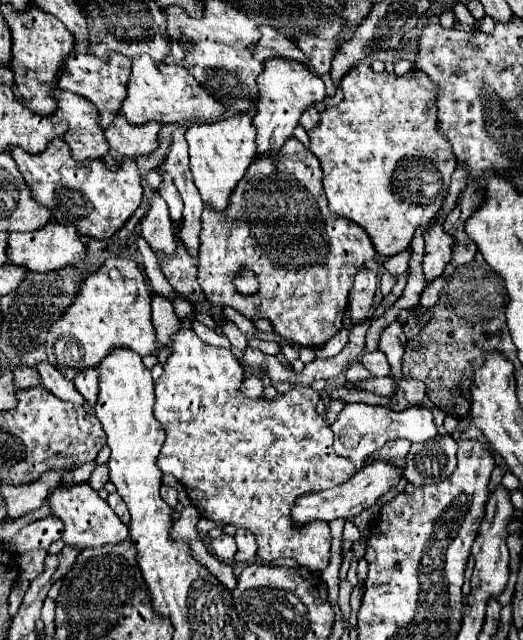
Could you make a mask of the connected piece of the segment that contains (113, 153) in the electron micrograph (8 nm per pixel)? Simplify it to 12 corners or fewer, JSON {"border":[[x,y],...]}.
{"border":[[124,116],[104,132],[116,170],[124,158],[152,154],[160,124],[132,128]]}

